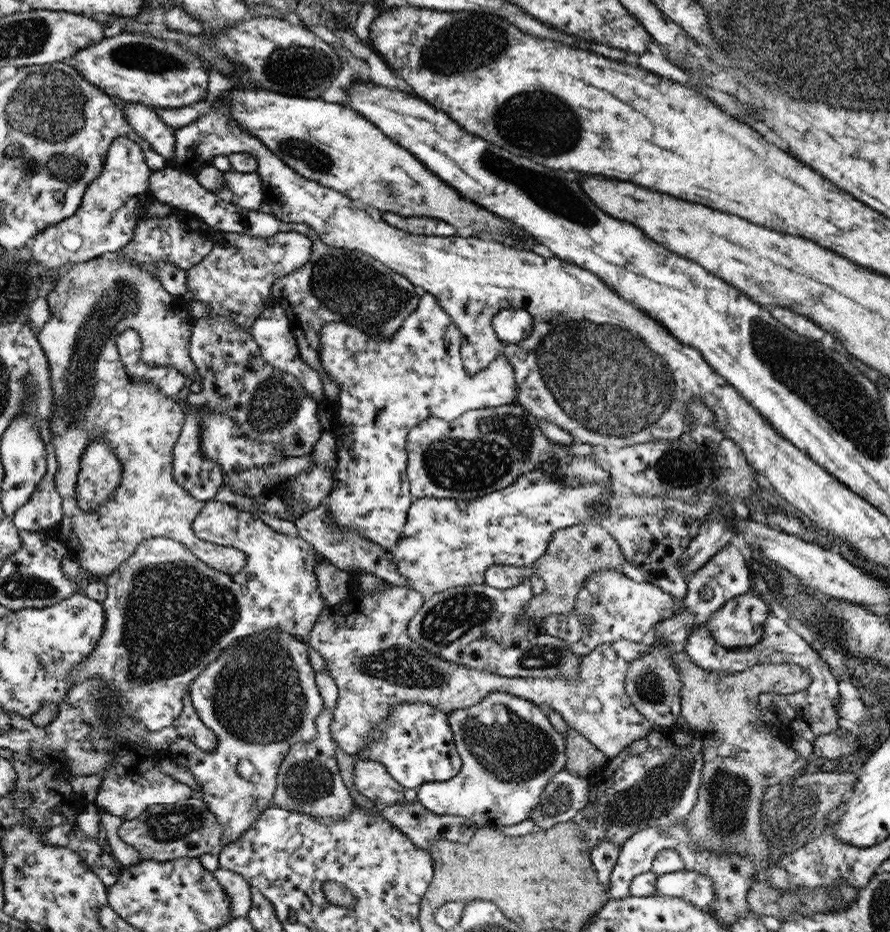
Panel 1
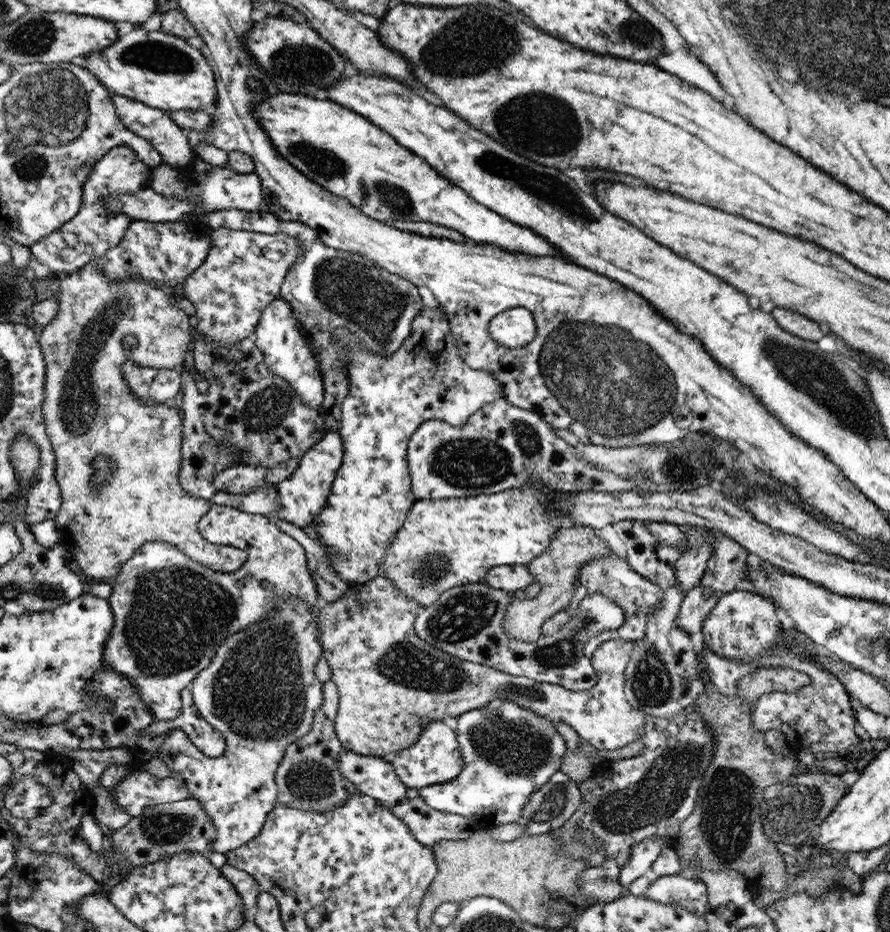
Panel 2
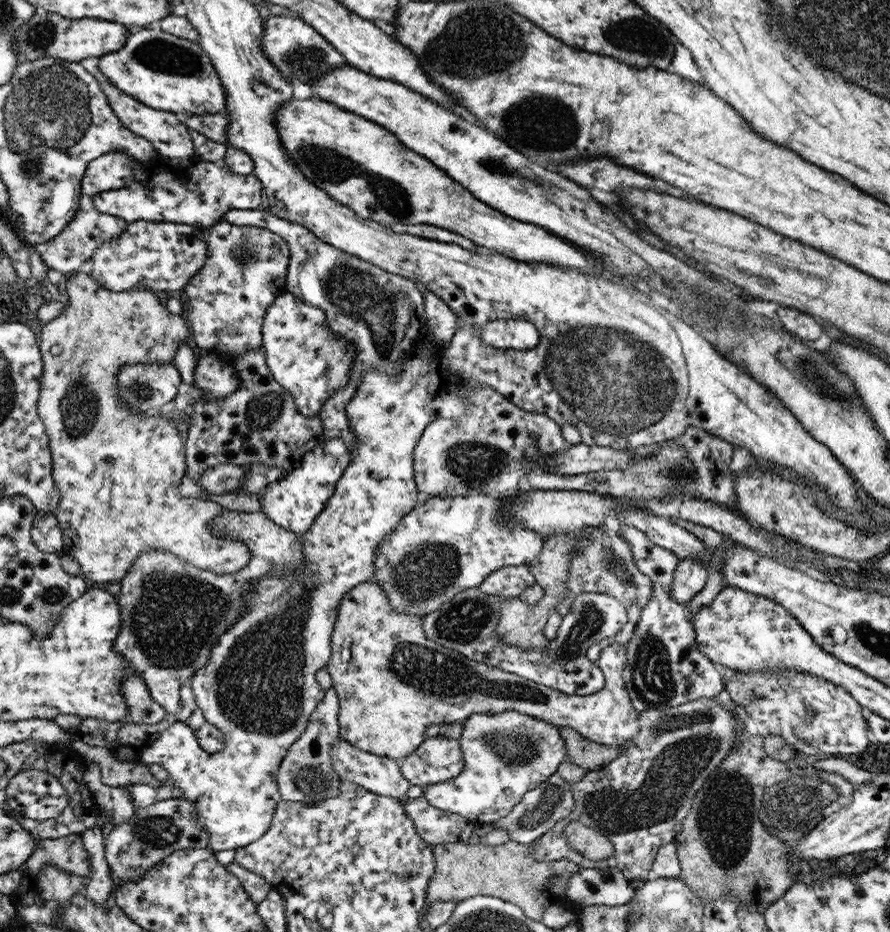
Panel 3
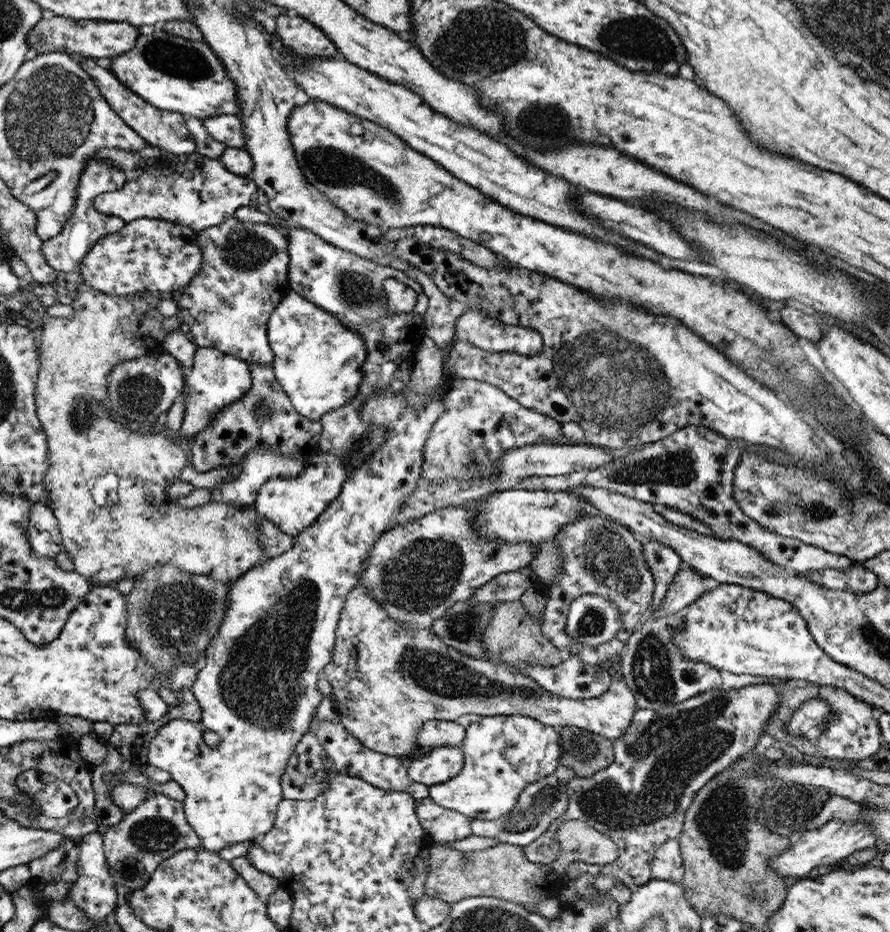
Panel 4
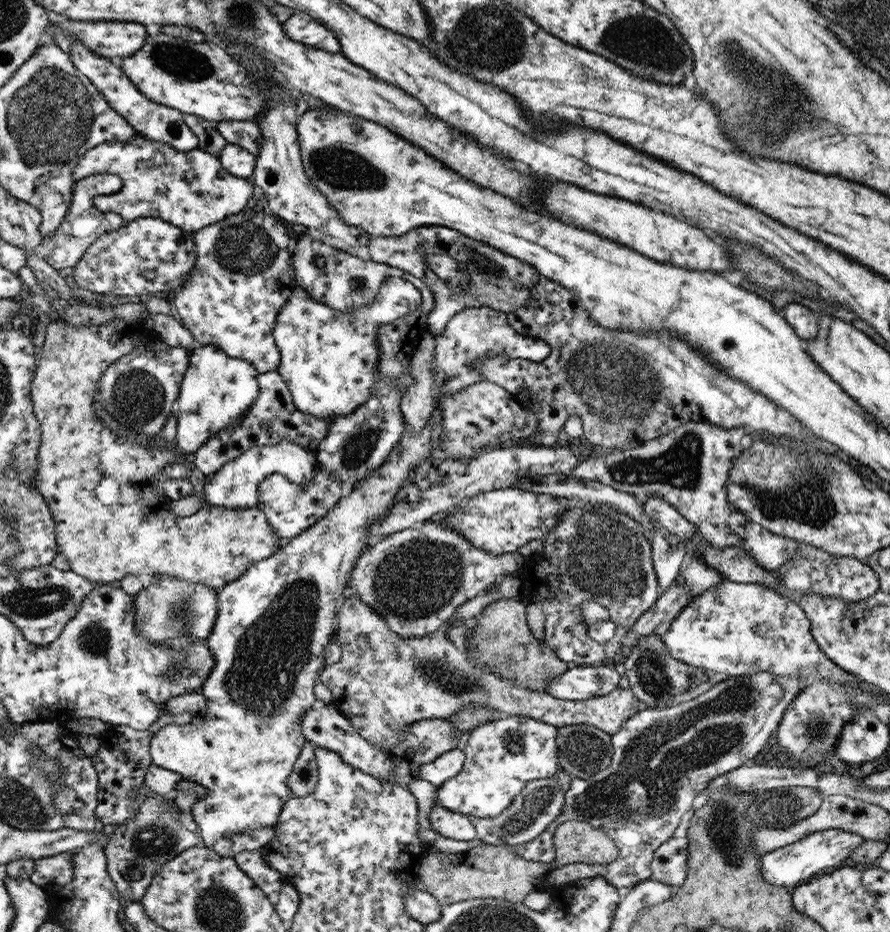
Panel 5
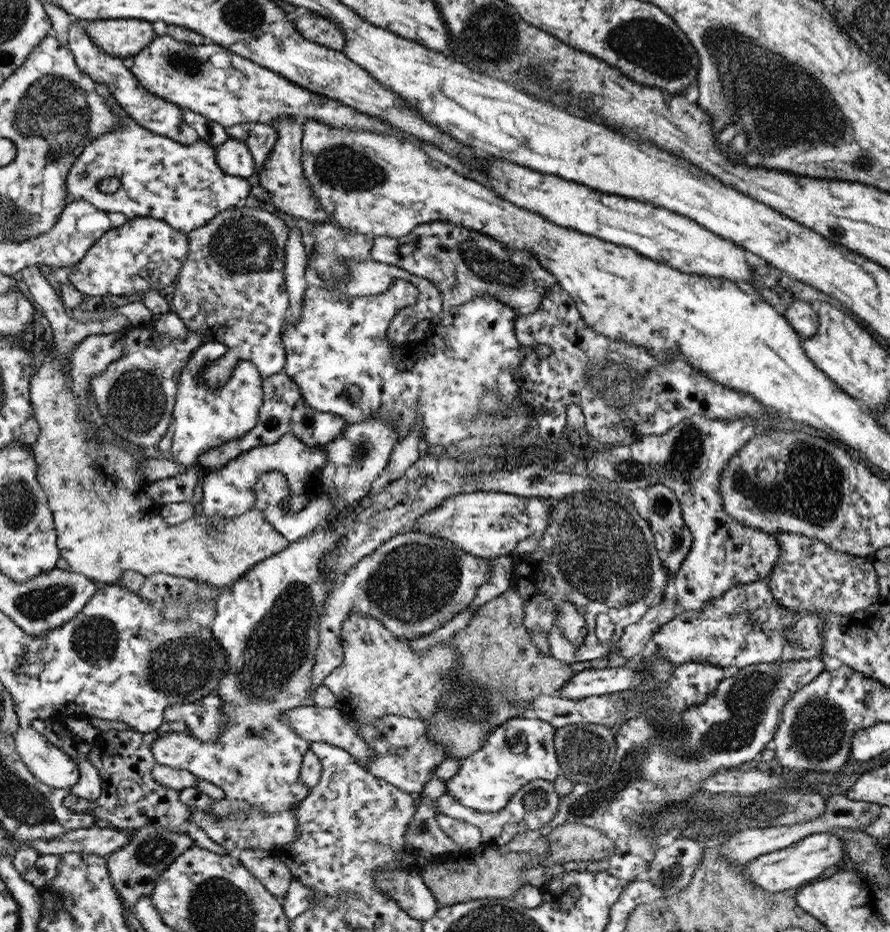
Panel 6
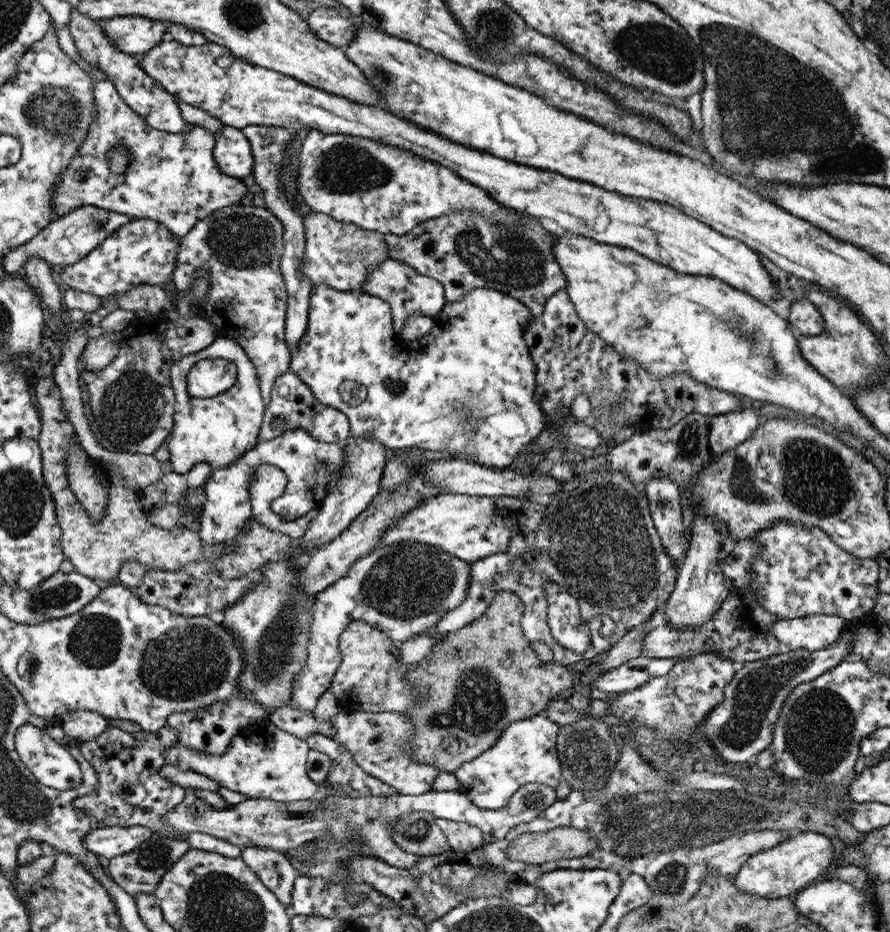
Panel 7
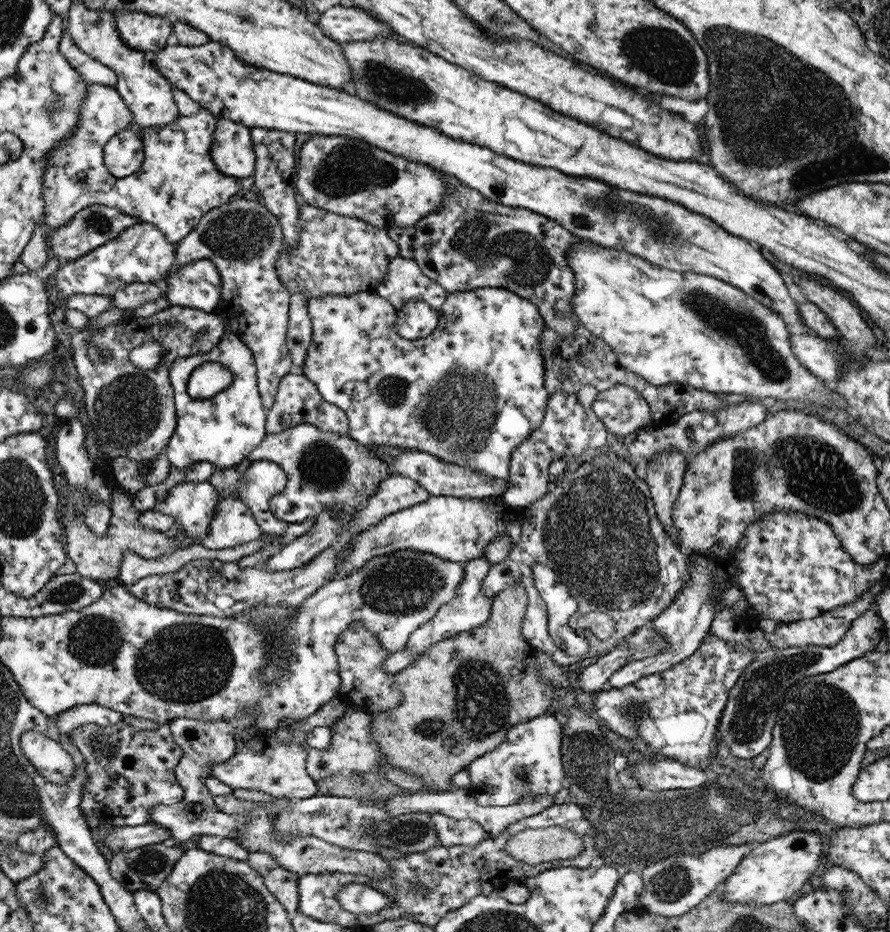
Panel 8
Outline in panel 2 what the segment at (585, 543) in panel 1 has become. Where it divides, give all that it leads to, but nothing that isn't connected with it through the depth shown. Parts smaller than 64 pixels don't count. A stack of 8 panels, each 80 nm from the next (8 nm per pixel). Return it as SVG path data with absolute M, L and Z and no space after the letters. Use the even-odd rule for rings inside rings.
M563 526L558 529L551 537L547 548L526 566L534 576L534 580L540 584L542 591L530 600L516 597L509 601L502 622L502 627L509 638L524 641L537 640L542 635L541 625L568 606L578 570L586 562L606 554L610 554L609 546L603 538L595 536L592 529L585 526Z

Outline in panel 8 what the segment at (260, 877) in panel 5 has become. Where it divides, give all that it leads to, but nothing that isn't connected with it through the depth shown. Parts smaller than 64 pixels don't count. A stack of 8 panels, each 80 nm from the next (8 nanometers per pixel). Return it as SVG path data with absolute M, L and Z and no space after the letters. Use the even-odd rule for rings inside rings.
M248 852L246 861L257 874L261 875L268 890L273 890L277 898L281 898L281 906L289 912L297 912L299 908L299 876L294 871L288 871L264 852Z

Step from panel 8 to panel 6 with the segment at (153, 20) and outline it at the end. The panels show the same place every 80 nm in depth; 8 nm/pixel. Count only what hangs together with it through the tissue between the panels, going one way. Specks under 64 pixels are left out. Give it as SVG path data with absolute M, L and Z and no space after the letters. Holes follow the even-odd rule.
M107 19L86 22L85 27L101 51L129 59L152 44L152 25L136 19Z

